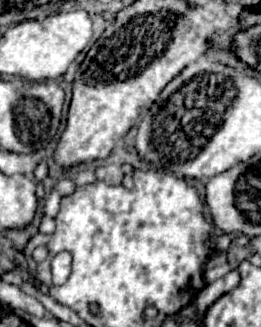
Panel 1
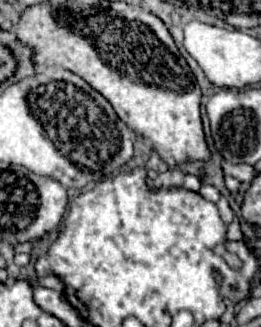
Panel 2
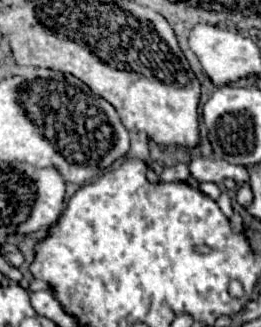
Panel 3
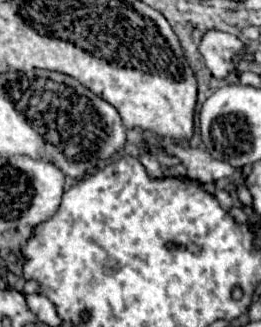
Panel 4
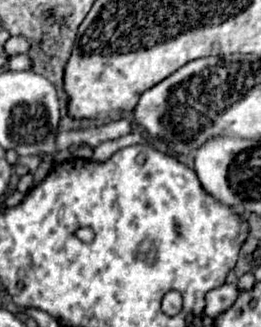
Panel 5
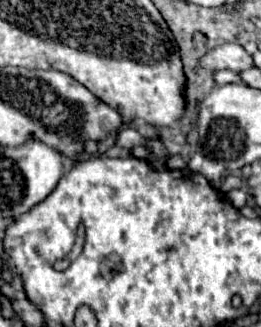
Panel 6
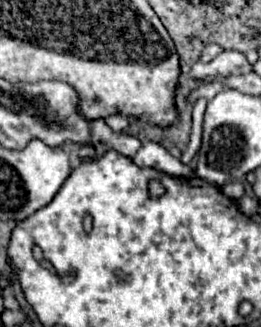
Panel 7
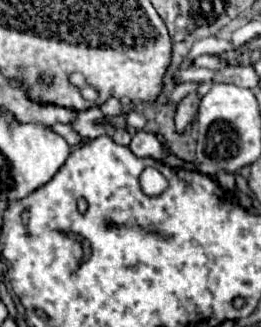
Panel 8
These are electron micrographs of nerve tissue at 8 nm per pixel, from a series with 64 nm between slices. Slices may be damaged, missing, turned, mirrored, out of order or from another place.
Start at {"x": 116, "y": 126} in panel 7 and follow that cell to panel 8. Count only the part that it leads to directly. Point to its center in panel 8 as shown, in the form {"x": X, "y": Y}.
{"x": 113, "y": 107}

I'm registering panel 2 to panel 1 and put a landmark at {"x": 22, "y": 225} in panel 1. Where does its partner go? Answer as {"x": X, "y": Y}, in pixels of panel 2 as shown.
{"x": 253, "y": 235}

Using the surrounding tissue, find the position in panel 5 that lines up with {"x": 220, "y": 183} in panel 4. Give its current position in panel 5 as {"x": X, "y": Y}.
{"x": 37, "y": 169}

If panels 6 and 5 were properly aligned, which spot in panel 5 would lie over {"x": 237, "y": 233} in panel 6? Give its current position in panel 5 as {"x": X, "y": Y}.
{"x": 19, "y": 219}

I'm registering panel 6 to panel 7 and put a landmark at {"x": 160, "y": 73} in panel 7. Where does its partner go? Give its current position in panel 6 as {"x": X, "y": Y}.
{"x": 157, "y": 65}

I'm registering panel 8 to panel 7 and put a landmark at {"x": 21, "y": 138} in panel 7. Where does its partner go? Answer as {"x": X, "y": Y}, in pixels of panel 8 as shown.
{"x": 17, "y": 127}

